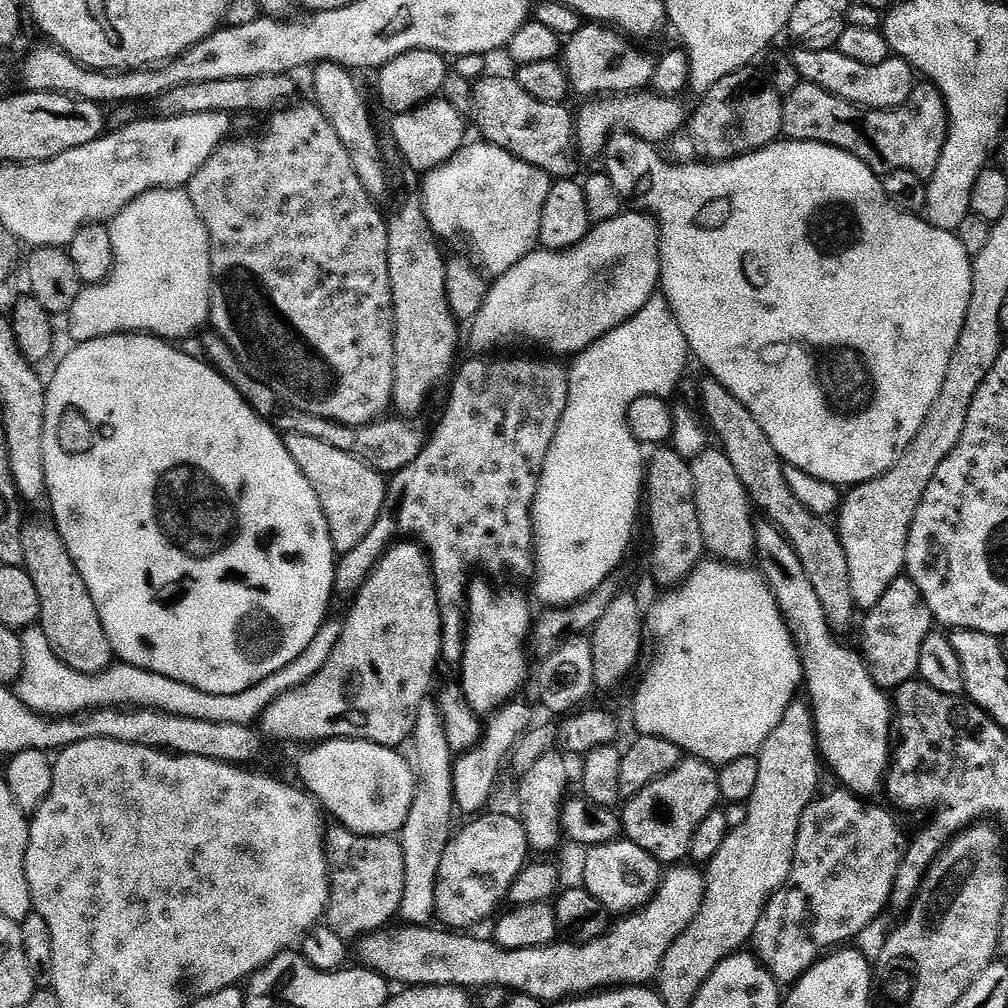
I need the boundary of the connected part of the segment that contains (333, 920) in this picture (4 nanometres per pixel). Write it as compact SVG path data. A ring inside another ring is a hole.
M332 826L326 832L326 847L335 864L326 913L326 924L328 920L331 931L337 936L351 938L391 925L391 920L397 919L406 886L404 848L399 839L392 834L359 836L346 827Z

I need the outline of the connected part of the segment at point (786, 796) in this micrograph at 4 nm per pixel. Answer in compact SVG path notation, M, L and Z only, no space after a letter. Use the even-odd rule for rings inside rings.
M798 678L792 683L786 706L779 709L780 717L764 739L763 748L759 749L760 777L757 780L756 791L747 805L748 817L740 825L729 831L721 848L707 861L707 888L704 891L704 901L697 916L690 922L688 929L670 946L663 962L663 971L680 972L684 984L695 989L704 983L704 979L720 965L726 957L741 951L747 945L760 921L768 899L778 891L786 881L792 869L792 859L796 849L796 839L806 806L814 802L829 787L830 769L820 752L818 742L818 718L814 714L814 694L810 690L807 679Z

